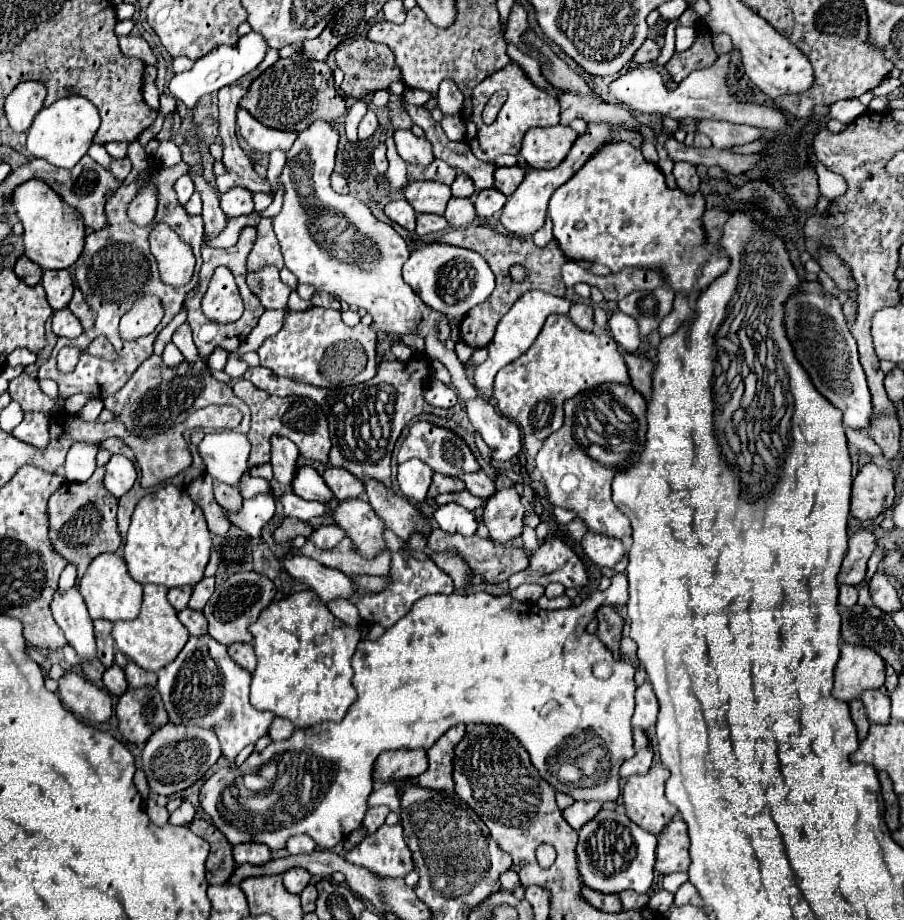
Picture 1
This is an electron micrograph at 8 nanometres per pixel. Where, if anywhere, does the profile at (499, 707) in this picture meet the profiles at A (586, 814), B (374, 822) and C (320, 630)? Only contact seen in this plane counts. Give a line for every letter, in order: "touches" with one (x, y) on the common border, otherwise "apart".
A: touches (589, 800)
B: touches (363, 816)
C: touches (347, 708)

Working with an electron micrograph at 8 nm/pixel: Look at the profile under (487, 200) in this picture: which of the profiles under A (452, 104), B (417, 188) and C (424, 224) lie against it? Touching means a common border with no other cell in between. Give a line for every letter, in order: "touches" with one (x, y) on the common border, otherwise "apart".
A: apart
B: apart
C: apart

